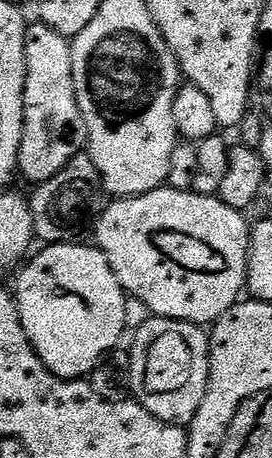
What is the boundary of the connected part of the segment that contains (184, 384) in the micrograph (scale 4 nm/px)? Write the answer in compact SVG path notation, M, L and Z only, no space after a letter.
M155 316L147 319L149 322L144 322L140 326L140 331L136 334L136 339L130 345L130 353L132 359L130 360L130 380L132 381L130 387L130 394L135 401L140 405L145 406L148 411L158 420L168 422L171 426L187 427L191 423L192 417L198 412L198 408L202 404L202 400L206 396L206 388L208 387L208 340L209 335L205 333L201 327L190 322L175 322L172 318L158 318Z

